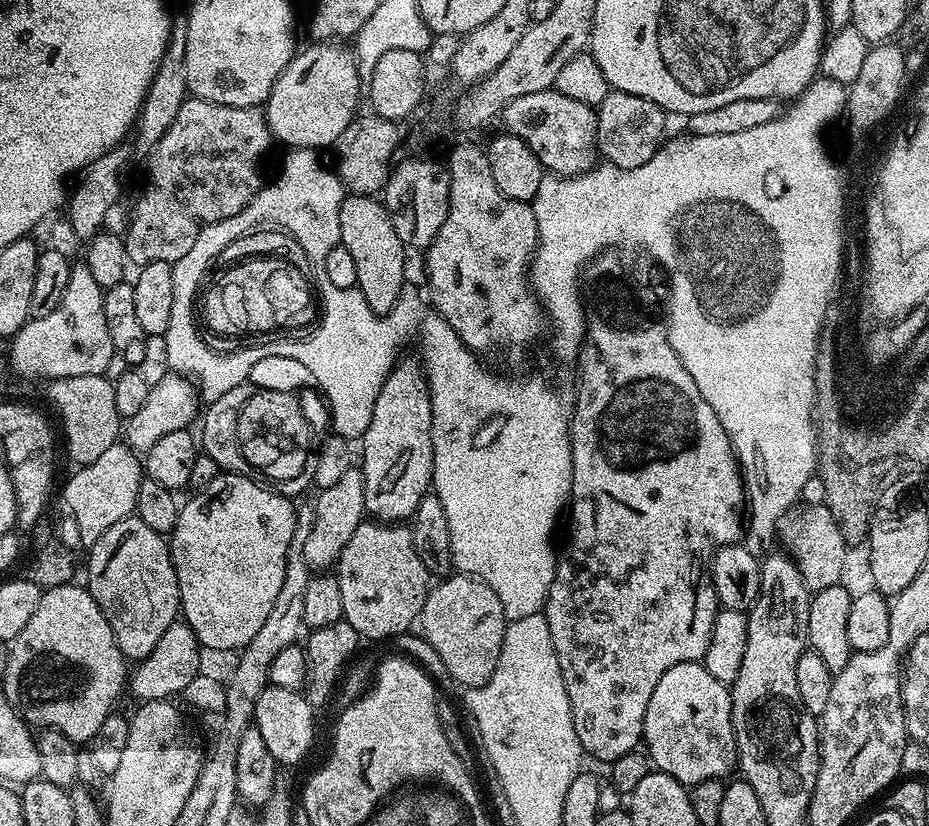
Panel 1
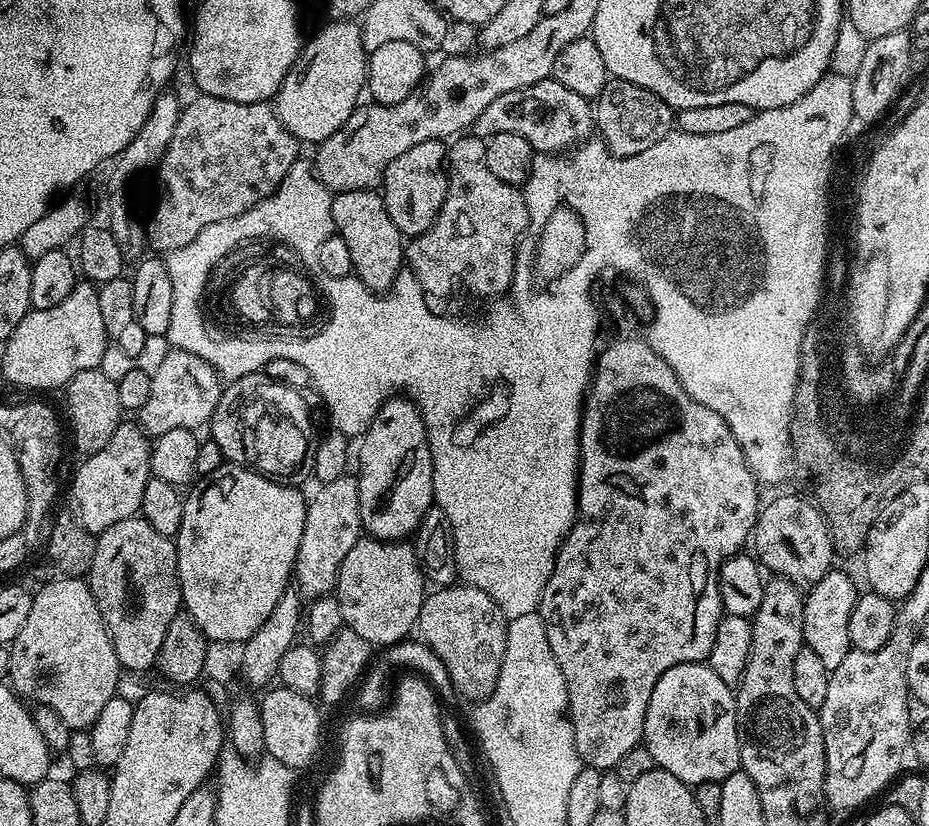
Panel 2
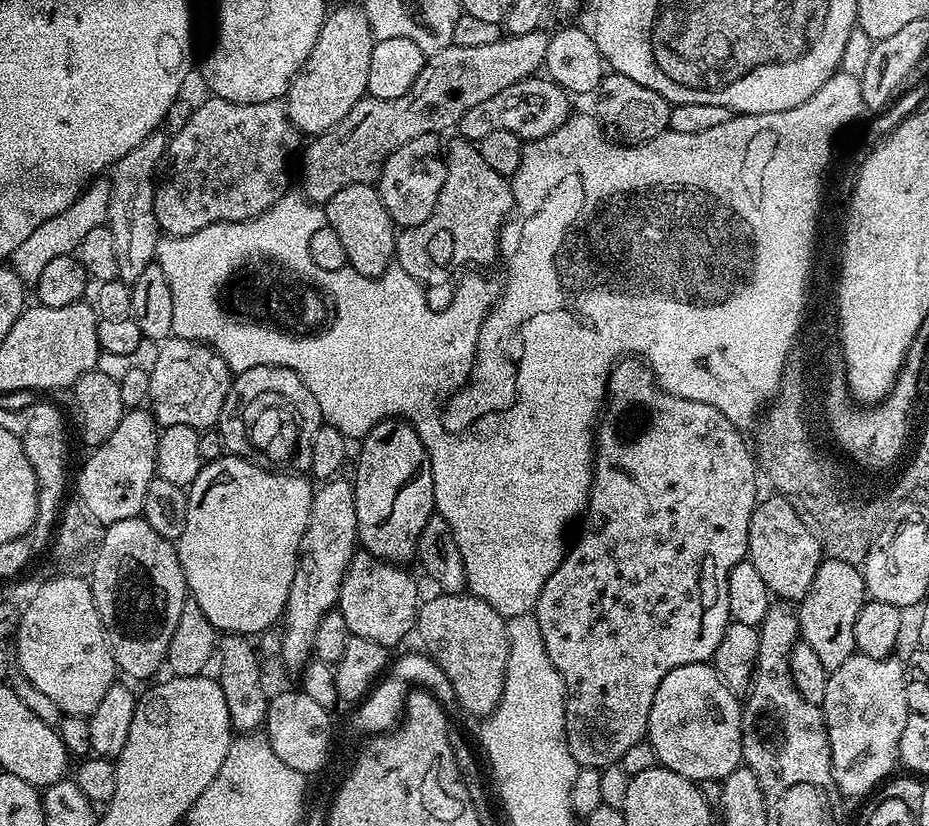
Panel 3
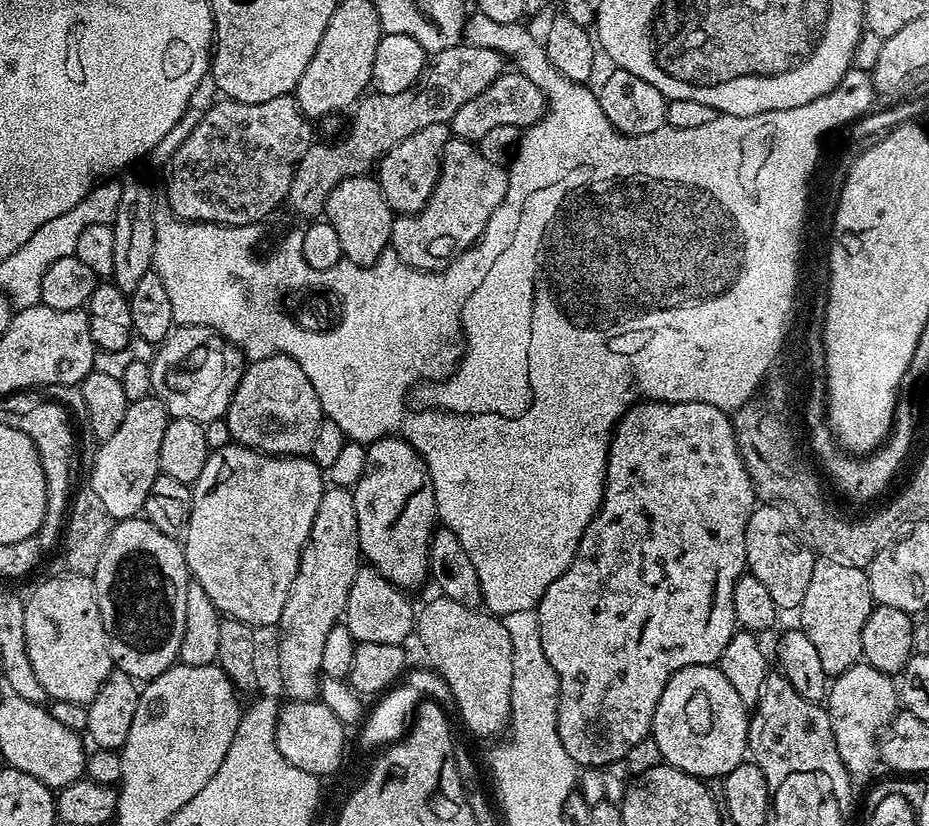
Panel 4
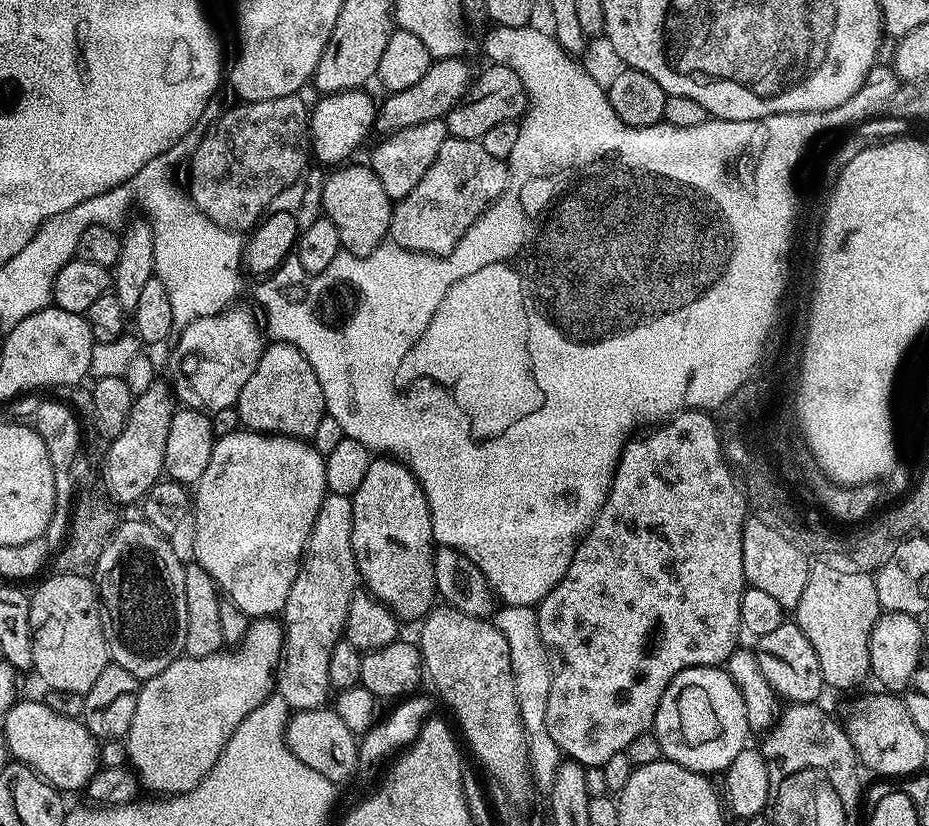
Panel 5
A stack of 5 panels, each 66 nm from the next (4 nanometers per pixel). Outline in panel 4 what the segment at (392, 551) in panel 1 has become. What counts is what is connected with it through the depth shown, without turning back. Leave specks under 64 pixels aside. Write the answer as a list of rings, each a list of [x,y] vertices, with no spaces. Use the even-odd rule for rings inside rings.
[[[360,566],[353,585],[350,586],[342,622],[350,630],[357,644],[362,642],[390,642],[403,645],[404,639],[414,632],[414,608],[408,601],[409,593],[396,588],[382,574],[371,566]]]

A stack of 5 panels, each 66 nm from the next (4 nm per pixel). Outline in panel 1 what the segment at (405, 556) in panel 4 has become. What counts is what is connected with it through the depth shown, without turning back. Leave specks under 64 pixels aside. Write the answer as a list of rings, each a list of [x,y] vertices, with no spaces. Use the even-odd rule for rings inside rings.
[[[401,359],[386,378],[376,396],[370,426],[362,437],[363,444],[365,513],[376,522],[407,521],[418,510],[418,502],[422,502],[432,488],[432,403],[428,397],[428,378],[419,359]]]

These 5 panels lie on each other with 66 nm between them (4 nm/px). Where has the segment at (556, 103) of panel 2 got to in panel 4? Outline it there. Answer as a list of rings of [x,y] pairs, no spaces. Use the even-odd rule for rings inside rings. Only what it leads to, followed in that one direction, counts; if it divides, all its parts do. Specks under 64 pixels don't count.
[[[505,70],[478,98],[470,98],[454,114],[450,122],[450,132],[457,140],[478,142],[491,129],[497,126],[514,126],[521,130],[536,124],[543,118],[546,111],[546,101],[542,90],[530,82],[530,78],[523,76],[518,70]]]

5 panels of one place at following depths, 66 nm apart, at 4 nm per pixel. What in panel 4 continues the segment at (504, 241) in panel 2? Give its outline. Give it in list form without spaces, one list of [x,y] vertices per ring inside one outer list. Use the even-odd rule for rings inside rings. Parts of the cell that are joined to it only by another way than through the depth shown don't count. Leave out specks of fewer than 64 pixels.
[[[449,138],[444,147],[444,157],[440,159],[440,177],[426,206],[421,212],[400,214],[393,219],[391,251],[419,272],[439,272],[447,268],[461,252],[465,252],[479,240],[486,230],[486,222],[490,222],[490,214],[494,214],[494,210],[506,198],[507,189],[508,174],[505,165],[482,158],[479,147],[473,141]]]

